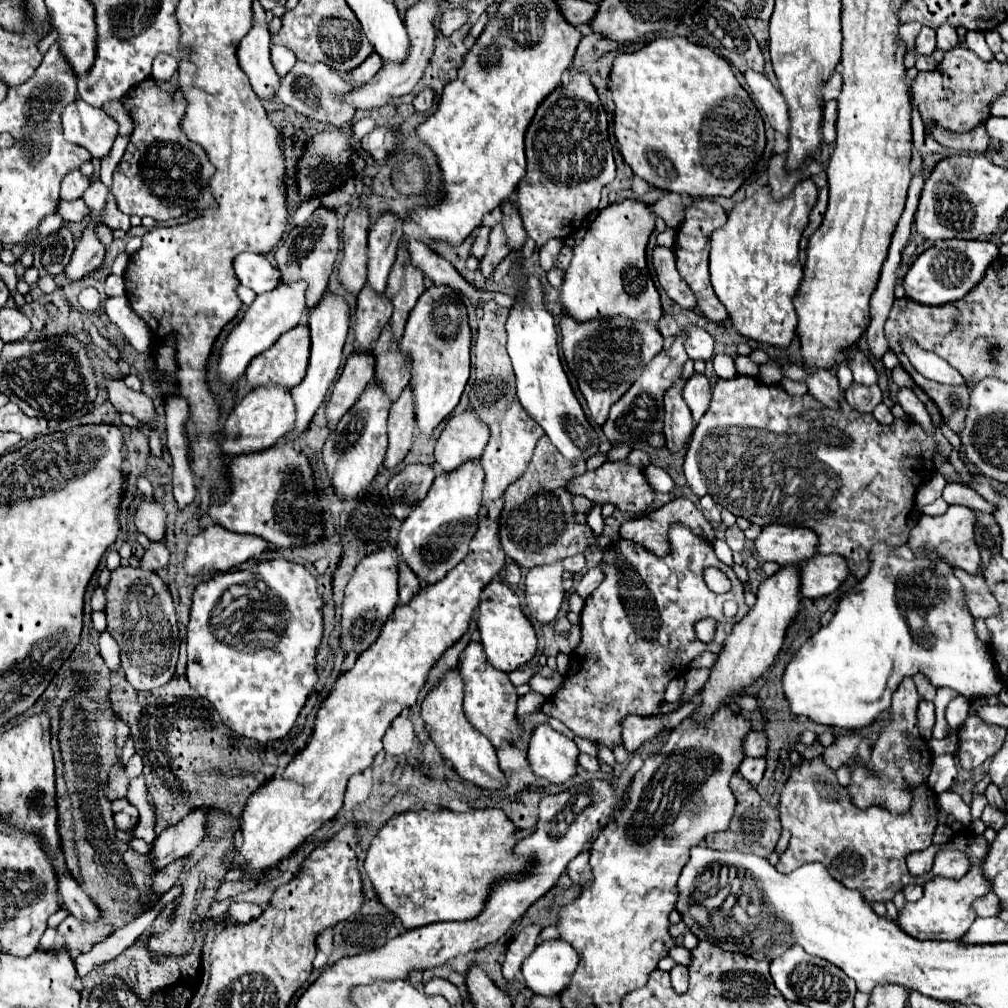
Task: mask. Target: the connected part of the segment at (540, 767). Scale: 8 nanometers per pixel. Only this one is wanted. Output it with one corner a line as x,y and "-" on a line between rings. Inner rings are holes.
550,725
536,727
528,747
528,761
534,775
544,777
554,785
562,785
576,775
578,755
576,743
554,731

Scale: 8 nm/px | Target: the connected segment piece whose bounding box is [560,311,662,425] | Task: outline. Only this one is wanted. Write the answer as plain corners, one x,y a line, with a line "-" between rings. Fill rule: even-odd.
560,311
562,349
568,369
576,375
578,387
586,397
592,419
604,425
610,407
630,389
632,381
640,377
644,365
660,353
662,335
652,321
634,321
630,317
598,317
590,321
576,321
566,311

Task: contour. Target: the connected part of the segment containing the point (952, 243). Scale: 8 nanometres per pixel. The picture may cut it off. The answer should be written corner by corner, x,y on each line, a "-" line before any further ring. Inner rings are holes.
948,239
936,241
928,251
918,255
902,279
906,297
924,305
944,305
966,295
976,281
986,273
988,265
998,257
998,247
990,241

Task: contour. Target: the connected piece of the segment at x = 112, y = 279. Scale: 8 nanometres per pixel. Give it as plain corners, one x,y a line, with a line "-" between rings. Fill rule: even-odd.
108,275
106,283
104,283
104,291
106,291
108,297
120,297
120,295
126,295
126,289
124,289
124,277

